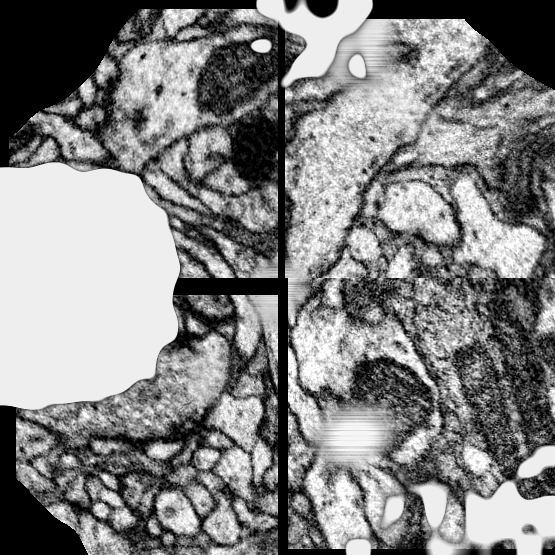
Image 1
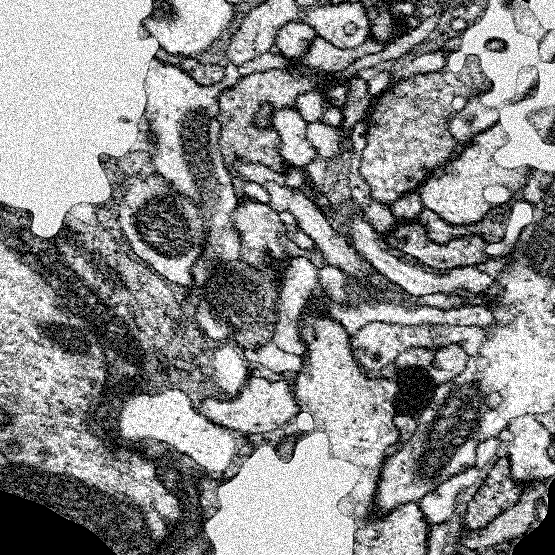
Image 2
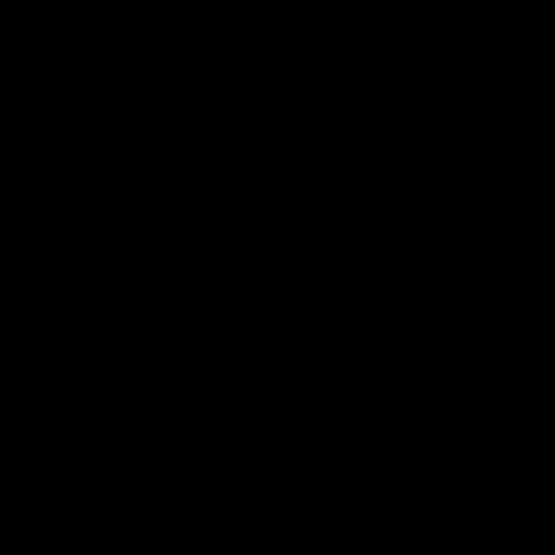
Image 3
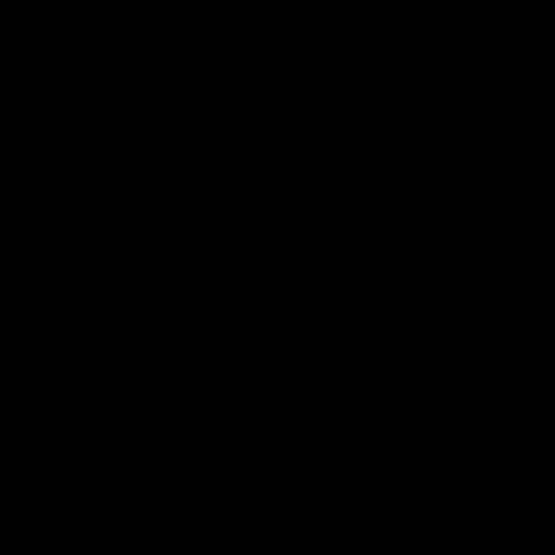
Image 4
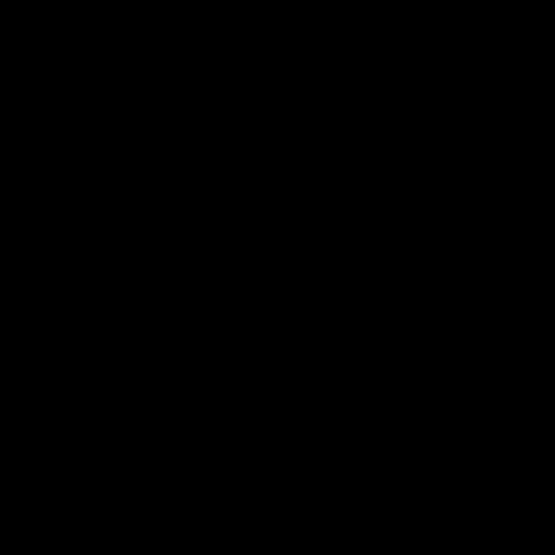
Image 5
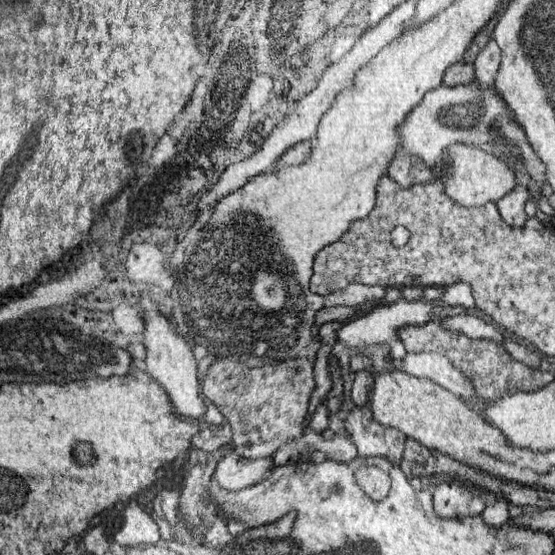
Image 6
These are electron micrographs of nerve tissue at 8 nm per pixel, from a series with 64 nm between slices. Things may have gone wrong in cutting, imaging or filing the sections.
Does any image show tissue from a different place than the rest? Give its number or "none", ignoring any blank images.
none

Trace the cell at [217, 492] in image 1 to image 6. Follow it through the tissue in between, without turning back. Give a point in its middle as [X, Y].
[513, 209]

